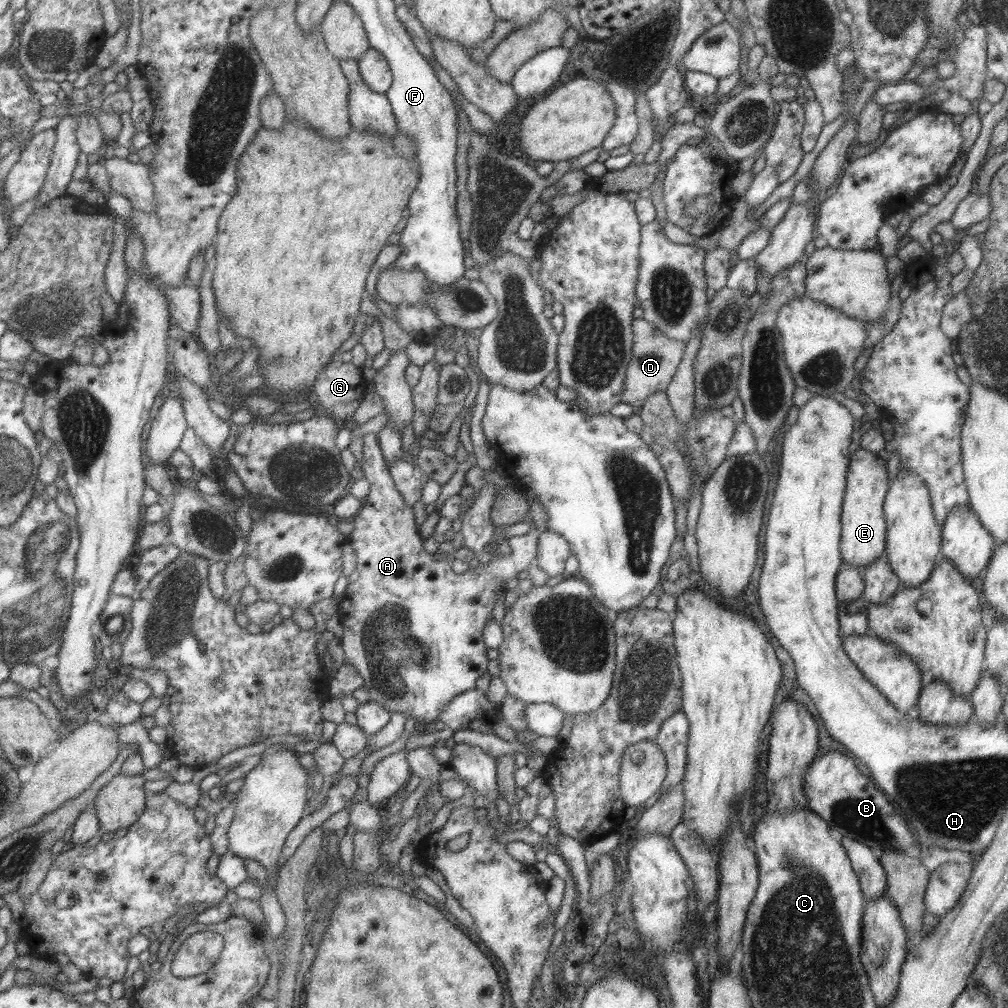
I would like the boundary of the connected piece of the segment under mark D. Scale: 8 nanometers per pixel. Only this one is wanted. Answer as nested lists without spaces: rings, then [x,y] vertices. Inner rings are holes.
[[[637,318],[632,323],[632,354],[623,380],[621,402],[630,404],[635,409],[641,407],[644,400],[654,392],[665,391],[671,378],[681,363],[686,342],[671,340],[644,319]]]

